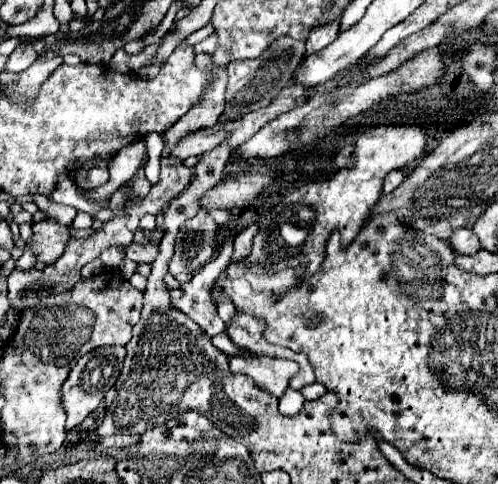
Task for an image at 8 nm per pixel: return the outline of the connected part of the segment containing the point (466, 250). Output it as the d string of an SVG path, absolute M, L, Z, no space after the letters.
M459 228L459 230L451 236L449 244L451 244L455 250L459 250L459 254L475 254L475 252L481 250L481 242L477 240L477 234L475 234L473 230L469 230L469 228Z

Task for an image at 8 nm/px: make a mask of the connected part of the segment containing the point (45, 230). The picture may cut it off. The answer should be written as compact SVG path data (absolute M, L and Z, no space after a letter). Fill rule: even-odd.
M47 218L33 224L31 246L37 258L49 264L51 260L57 260L65 252L69 238L71 238L71 226L63 226L55 218Z

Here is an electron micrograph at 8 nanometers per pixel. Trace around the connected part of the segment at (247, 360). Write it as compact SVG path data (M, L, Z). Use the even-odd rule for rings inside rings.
M247 352L245 356L229 358L229 368L233 374L245 374L253 378L253 382L267 390L273 396L283 396L289 380L297 374L299 366L293 360L283 360L283 358L269 358L269 356L255 356L251 358Z

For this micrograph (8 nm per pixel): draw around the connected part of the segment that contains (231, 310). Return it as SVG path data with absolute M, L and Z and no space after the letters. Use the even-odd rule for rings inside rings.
M221 298L219 300L219 304L217 304L217 308L219 308L219 316L227 322L227 324L231 324L233 322L233 316L235 316L235 306L233 306L233 302L231 300L227 300L227 298Z

